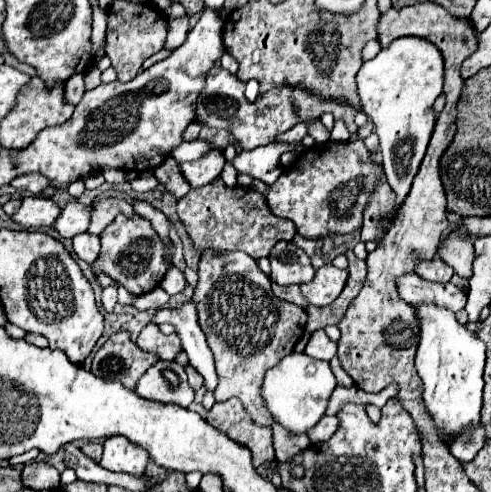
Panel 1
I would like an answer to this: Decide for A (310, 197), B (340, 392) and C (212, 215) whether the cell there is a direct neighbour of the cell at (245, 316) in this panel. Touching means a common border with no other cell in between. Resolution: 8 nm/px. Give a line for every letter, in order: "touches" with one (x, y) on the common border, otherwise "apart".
A: apart
B: apart
C: touches (230, 250)

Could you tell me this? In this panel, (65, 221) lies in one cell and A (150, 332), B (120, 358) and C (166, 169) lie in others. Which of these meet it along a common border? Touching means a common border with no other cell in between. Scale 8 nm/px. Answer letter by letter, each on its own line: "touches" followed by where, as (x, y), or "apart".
A: apart
B: apart
C: apart

